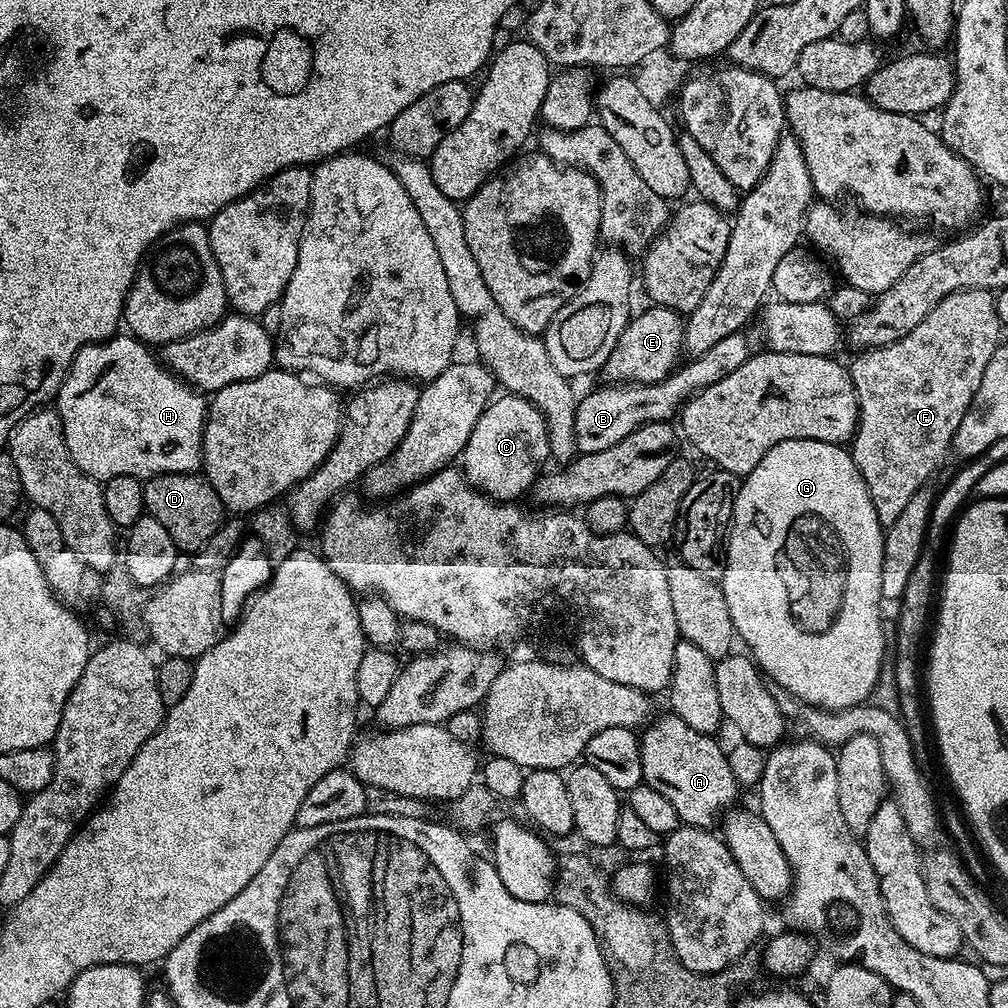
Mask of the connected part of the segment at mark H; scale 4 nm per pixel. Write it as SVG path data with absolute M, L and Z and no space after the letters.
M117 334L110 337L109 340L102 340L98 344L86 344L80 348L76 357L72 359L72 364L68 368L62 386L56 391L54 407L56 413L60 415L66 450L70 454L70 458L74 458L78 470L82 470L97 482L118 478L119 476L147 478L161 476L162 474L174 474L175 472L195 473L201 467L204 458L204 420L208 417L208 405L205 397L191 384L184 383L175 372L169 372L158 359L157 353L144 341L137 340L131 334Z

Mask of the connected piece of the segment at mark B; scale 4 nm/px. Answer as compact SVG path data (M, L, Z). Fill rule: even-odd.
M739 331L722 338L722 342L710 346L710 350L706 350L706 354L691 357L687 361L689 364L687 362L681 363L671 376L667 376L665 380L659 380L657 384L608 382L605 383L605 388L596 388L589 396L581 395L576 406L576 417L574 418L577 453L610 450L610 446L618 446L618 442L622 442L622 438L626 438L635 428L641 428L644 424L649 424L651 420L671 421L695 392L701 392L706 386L714 386L714 382L726 378L726 374L738 370L738 366L742 366L742 362L746 362L752 357L754 347L752 348L751 342L744 335L743 331Z

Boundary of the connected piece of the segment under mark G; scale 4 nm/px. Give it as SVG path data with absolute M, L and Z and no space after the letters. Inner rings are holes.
M787 440L778 446L774 446L762 458L762 462L758 462L758 466L754 466L754 470L750 470L748 475L739 481L736 489L736 501L732 507L732 522L726 537L726 559L724 561L724 574L722 577L722 587L726 594L726 606L730 606L730 618L736 627L737 637L742 641L753 660L756 661L757 668L768 680L778 682L778 686L782 686L786 690L790 690L792 696L797 696L804 704L813 704L819 708L824 708L828 712L840 712L843 708L853 708L856 704L865 703L875 693L876 682L880 679L880 670L885 667L884 660L884 624L880 621L880 604L884 600L882 594L882 554L884 553L884 534L885 525L880 523L878 514L874 510L874 502L870 502L870 494L866 490L866 482L862 478L862 474L858 470L858 466L854 466L852 461L852 453L847 447L839 444L827 444L826 442L818 442L817 440Z

